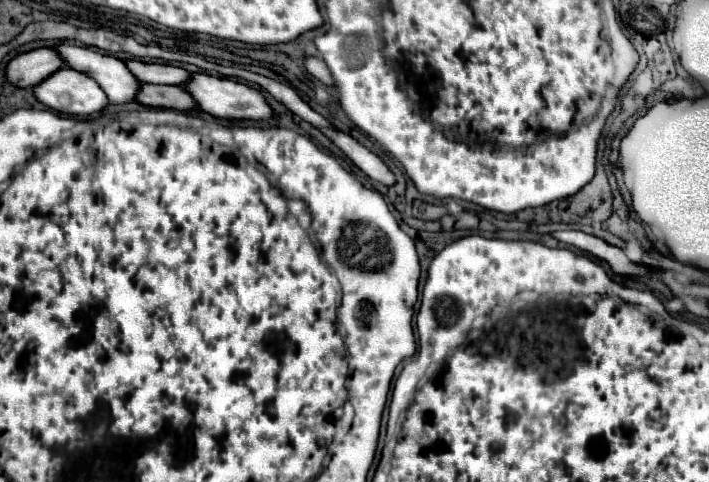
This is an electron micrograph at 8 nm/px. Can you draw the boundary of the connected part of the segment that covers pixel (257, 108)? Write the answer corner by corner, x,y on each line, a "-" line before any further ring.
194,73
194,83
184,87
186,91
190,91
190,95
196,97
198,105
202,107
202,111
210,113
212,117
218,119
228,119
228,121
268,121
274,119
274,109
268,105
268,101
264,99
264,95
258,89
252,89
244,83
236,83
232,79
224,79
224,77
212,77
212,75
204,75
204,73

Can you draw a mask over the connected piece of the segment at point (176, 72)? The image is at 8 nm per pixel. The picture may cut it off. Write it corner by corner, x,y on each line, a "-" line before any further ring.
138,59
128,61
130,71
142,81
142,83
154,83
154,85
178,85
182,87
184,83
190,81
190,73
180,67
170,67
170,65
158,65
158,63
142,63

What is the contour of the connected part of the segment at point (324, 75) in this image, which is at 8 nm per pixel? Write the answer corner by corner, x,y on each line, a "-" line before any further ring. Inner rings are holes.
306,57
304,59
304,69
308,73
312,73
316,79
320,79
324,85
334,87
334,77
332,77
332,73
328,71
328,67
326,67
326,63
322,59
318,59
318,57

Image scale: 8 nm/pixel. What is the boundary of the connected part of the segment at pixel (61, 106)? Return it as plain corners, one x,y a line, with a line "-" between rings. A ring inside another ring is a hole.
62,69
58,75
50,75
46,83
34,87
34,93
40,103
66,115
92,115
110,103
94,79
74,69

